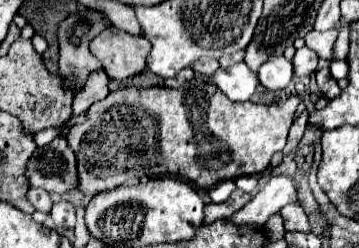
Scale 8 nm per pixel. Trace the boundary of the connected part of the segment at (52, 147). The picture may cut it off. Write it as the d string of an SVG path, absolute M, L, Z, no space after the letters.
M65 136L35 150L27 166L27 178L31 186L41 186L49 194L65 194L79 188L75 152L71 152Z

